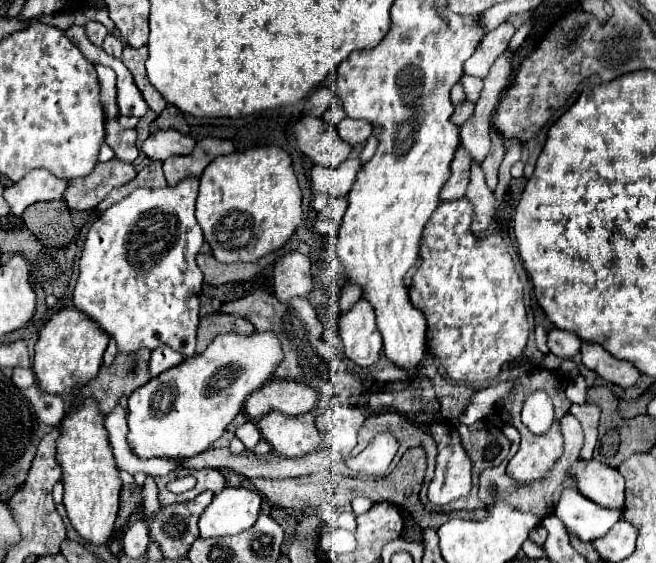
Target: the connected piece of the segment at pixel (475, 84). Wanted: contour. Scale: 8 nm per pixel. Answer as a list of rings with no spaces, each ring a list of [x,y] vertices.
[[[463,74],[463,78],[461,78],[461,84],[463,84],[463,88],[465,88],[467,100],[475,102],[475,100],[479,98],[479,92],[481,92],[481,88],[483,88],[483,82],[481,82],[481,78],[473,78],[473,76],[467,76],[467,74]]]

